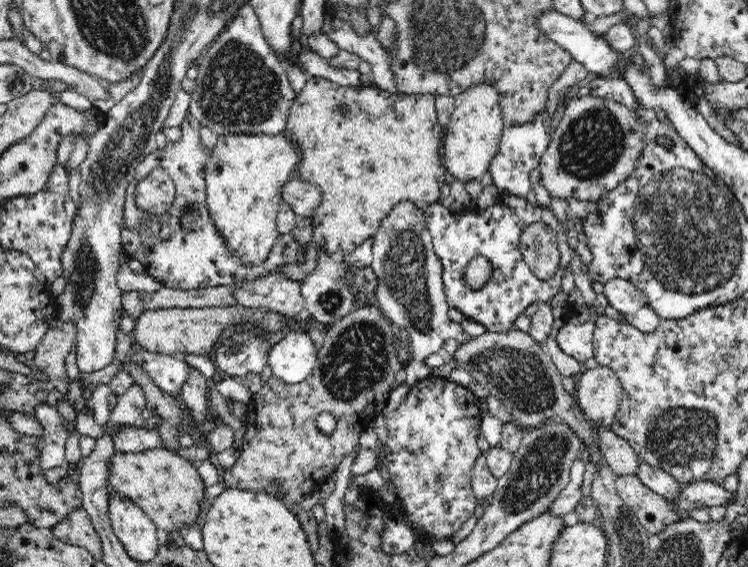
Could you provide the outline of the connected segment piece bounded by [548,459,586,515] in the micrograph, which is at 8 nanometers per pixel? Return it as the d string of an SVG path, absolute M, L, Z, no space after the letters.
M576 459L571 468L570 482L566 488L558 494L557 498L548 506L550 511L554 511L556 515L565 515L568 512L574 512L578 502L584 498L582 484L584 484L584 470L586 463L581 459Z

